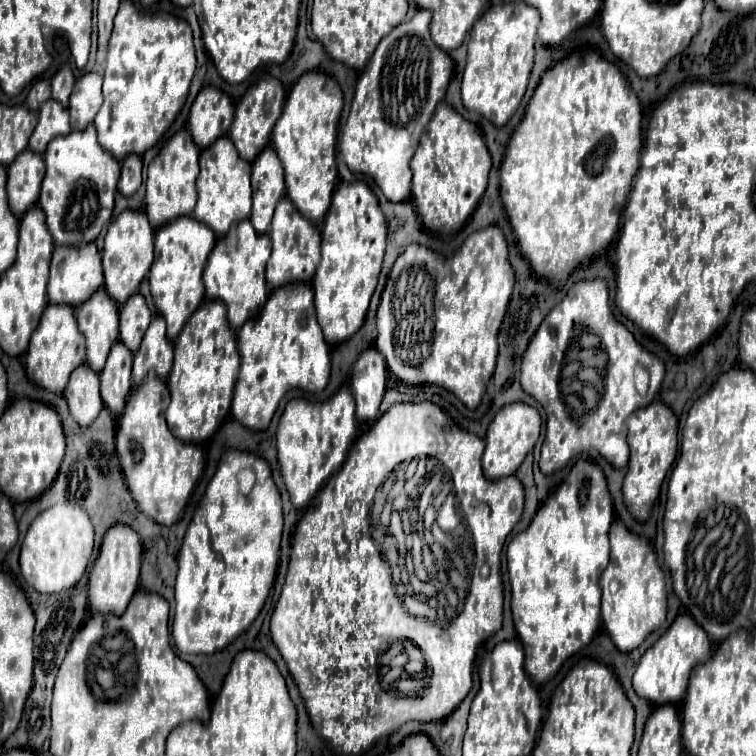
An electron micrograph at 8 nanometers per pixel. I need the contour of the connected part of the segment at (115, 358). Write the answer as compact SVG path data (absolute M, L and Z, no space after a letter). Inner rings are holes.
M118 342L110 350L108 362L100 372L102 402L106 404L108 410L112 410L114 416L120 416L124 412L124 402L132 392L130 372L132 372L132 354L122 342Z

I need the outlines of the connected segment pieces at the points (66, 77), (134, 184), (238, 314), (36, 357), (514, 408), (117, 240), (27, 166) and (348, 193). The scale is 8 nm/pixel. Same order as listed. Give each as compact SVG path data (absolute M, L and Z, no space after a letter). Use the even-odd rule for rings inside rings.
M68 66L60 68L58 74L52 78L52 98L56 98L56 102L60 102L64 108L68 108L68 98L72 94L72 86L74 86L74 76L70 72Z
M136 154L122 160L120 180L118 180L118 192L124 196L132 196L142 184L142 162Z
M242 220L238 226L232 228L232 236L218 240L212 254L208 256L206 268L204 268L204 286L206 286L206 298L216 298L218 302L224 302L228 310L228 322L234 330L238 330L244 324L244 318L256 310L256 306L264 306L264 298L268 298L268 284L264 278L266 262L272 252L272 242L268 234L258 234L250 220Z
M48 304L44 310L38 328L32 332L30 346L26 352L26 374L28 378L52 392L52 394L62 394L64 386L68 384L68 378L72 370L80 364L86 362L86 350L84 350L84 336L80 334L76 326L76 312L70 306L60 306L60 304Z
M522 402L504 406L488 426L486 450L482 456L482 468L484 468L486 478L498 480L504 476L512 476L518 470L518 466L524 462L526 454L534 448L534 444L540 436L540 428L542 428L542 418L536 408L522 404Z
M134 210L120 212L108 226L104 240L104 254L102 254L104 284L108 296L122 306L132 294L138 292L142 280L146 278L152 266L152 260L154 260L154 230L146 214Z
M24 150L8 166L8 204L14 216L20 218L28 206L34 206L38 202L44 174L44 158L32 150Z
M364 182L340 184L324 218L322 260L312 280L314 306L328 344L350 340L364 324L386 246L386 218Z

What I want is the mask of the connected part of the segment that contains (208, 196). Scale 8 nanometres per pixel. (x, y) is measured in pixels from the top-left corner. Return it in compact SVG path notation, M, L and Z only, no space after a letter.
M228 136L218 138L210 148L200 152L200 176L198 176L198 204L194 210L194 218L206 226L210 226L218 238L220 234L228 234L232 222L240 222L240 218L250 216L252 208L252 188L250 188L252 168L246 160L242 160Z

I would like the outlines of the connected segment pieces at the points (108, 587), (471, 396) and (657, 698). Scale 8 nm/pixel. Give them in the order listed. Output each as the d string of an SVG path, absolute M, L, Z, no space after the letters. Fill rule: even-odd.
M116 524L106 532L100 554L94 562L94 568L92 568L90 580L88 580L88 602L90 602L92 612L96 612L96 614L124 614L128 602L132 600L132 596L138 590L142 551L140 536L130 526Z
M488 226L488 228L484 228L484 230L478 230L478 232L470 234L468 240L460 246L460 250L458 250L452 258L440 258L438 254L434 254L432 250L428 250L428 248L424 248L424 246L420 246L420 244L410 244L410 246L398 256L398 260L394 262L392 272L390 272L390 280L386 282L386 288L384 288L384 292L382 292L382 300L380 300L380 306L378 306L378 338L376 338L376 348L384 354L390 372L392 372L398 380L402 380L402 382L406 382L406 384L436 384L436 386L442 386L442 388L446 388L448 392L452 392L454 396L458 396L458 398L466 404L466 408L476 410L478 404L480 404L480 400L482 400L482 396L484 396L484 392L486 392L486 384L488 384L488 380L490 380L492 374L494 374L496 356L498 356L496 336L498 336L500 324L502 324L502 318L504 318L504 314L506 314L512 288L514 288L514 270L512 270L512 266L510 266L510 262L508 262L506 240L504 240L504 236L502 236L502 232L500 232L498 226ZM418 278L424 278L424 282L426 282L426 278L430 278L430 282L428 282L428 286L430 286L430 290L428 290L430 296L428 296L428 298L430 298L430 300L428 300L428 298L424 300L424 298L420 296L420 288L418 288L420 284L416 284ZM426 304L428 304L428 308L430 308L428 312L430 312L432 320L426 320Z
M678 614L672 626L664 632L664 636L640 658L634 672L634 690L640 698L648 700L652 706L676 704L686 694L690 672L698 664L704 664L710 656L712 656L712 642L708 634L704 634L704 628L700 628L690 614Z

